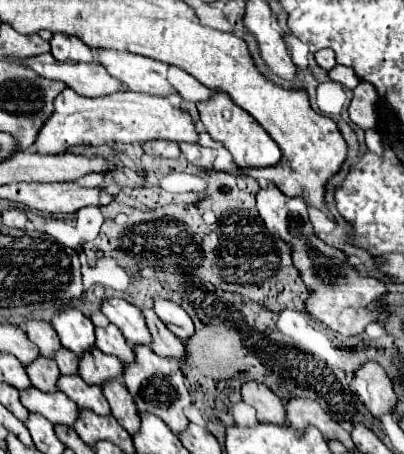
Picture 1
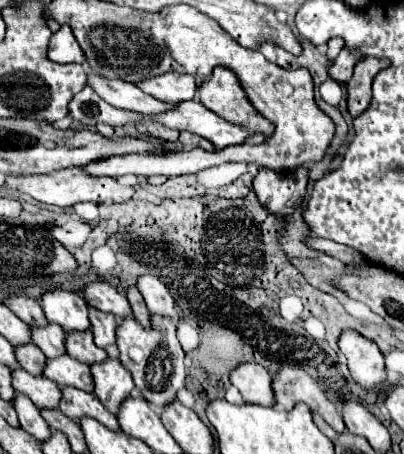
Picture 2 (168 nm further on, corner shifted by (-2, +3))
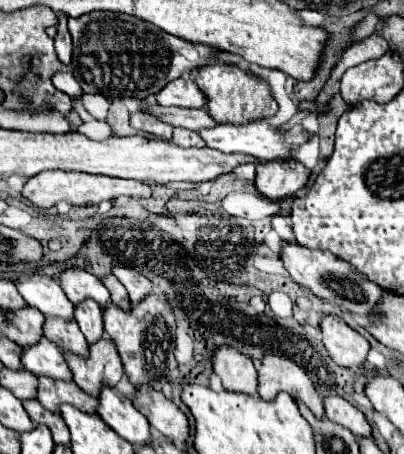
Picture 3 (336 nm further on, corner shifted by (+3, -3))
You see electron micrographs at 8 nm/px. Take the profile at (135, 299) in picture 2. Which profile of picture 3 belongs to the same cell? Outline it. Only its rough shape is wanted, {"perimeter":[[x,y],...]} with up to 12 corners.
{"perimeter":[[106,274],[102,284],[110,298],[122,310],[130,310],[130,300],[124,286]]}

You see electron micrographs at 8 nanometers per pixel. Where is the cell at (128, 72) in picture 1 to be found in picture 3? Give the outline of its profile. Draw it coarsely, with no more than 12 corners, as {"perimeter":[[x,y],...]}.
{"perimeter":[[174,80],[156,94],[160,106],[204,108],[192,80]]}

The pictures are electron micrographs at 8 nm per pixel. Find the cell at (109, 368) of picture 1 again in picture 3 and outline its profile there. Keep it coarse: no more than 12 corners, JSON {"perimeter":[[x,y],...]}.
{"perimeter":[[46,318],[44,336],[84,356],[88,342],[76,320]]}

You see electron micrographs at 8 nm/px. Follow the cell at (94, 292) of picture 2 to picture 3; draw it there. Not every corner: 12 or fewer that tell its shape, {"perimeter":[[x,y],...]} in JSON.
{"perimeter":[[68,268],[58,280],[72,304],[92,298],[104,308],[106,286],[82,268]]}

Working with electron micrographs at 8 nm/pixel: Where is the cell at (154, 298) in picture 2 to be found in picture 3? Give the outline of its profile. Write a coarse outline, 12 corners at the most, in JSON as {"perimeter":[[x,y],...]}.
{"perimeter":[[128,266],[112,274],[126,288],[130,302],[142,300],[152,282]]}

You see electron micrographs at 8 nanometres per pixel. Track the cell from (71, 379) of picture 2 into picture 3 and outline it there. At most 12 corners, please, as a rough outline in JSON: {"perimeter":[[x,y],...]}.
{"perimeter":[[48,338],[22,348],[32,374],[70,380],[62,352]]}

